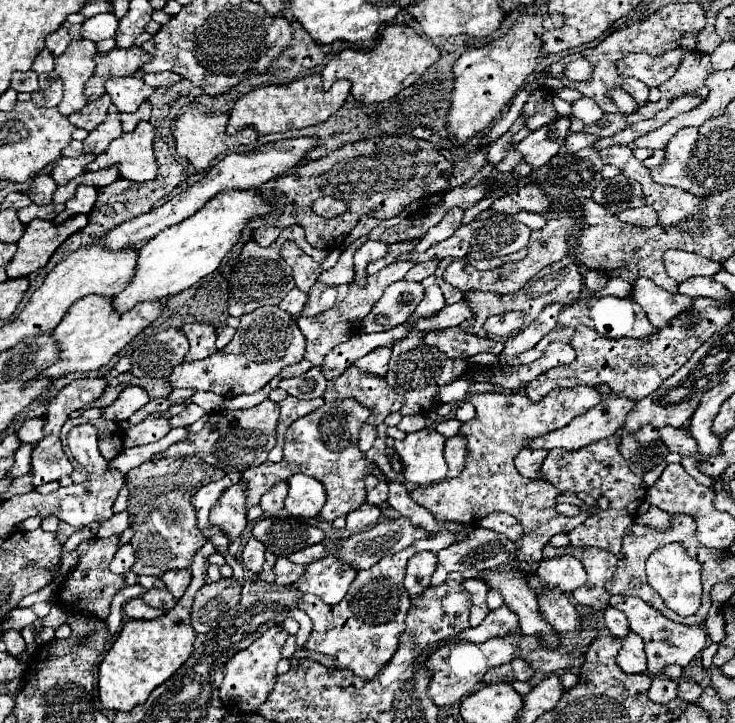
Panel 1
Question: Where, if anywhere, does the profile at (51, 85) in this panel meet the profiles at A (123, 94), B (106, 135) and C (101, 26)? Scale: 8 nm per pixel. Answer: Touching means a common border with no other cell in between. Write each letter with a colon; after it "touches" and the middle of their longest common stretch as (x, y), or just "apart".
A: apart
B: apart
C: apart

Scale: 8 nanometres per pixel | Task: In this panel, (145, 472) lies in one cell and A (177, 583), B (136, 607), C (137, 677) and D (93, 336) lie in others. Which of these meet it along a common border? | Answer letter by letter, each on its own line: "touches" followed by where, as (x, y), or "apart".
A: touches (174, 568)
B: apart
C: touches (195, 553)
D: apart

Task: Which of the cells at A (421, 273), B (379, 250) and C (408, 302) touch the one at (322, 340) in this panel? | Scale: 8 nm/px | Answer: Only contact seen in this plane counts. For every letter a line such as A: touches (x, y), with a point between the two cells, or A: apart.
A: touches (409, 269)
B: touches (362, 286)
C: touches (377, 301)

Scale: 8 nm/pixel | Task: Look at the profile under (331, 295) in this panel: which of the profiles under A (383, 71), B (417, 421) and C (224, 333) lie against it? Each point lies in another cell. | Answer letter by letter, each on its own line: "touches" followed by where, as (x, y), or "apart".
A: apart
B: apart
C: apart

